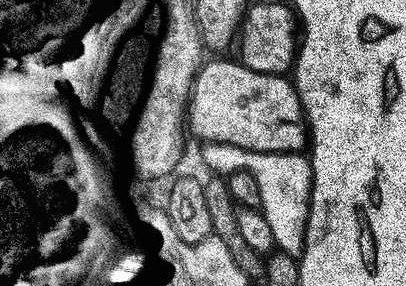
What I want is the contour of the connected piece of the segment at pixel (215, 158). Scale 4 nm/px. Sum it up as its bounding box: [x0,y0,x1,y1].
[201,143,313,260]

